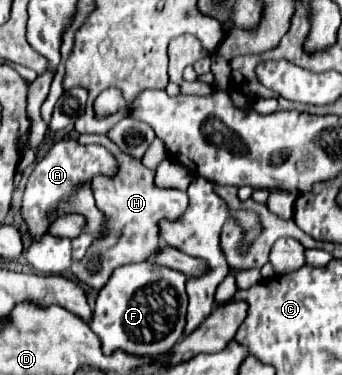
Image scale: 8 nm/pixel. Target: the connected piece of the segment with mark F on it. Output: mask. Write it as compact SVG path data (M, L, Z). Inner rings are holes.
M153 262L117 268L97 296L91 320L93 332L101 338L103 352L111 354L115 348L121 348L129 354L161 354L181 340L185 334L187 310L185 280L185 274Z

